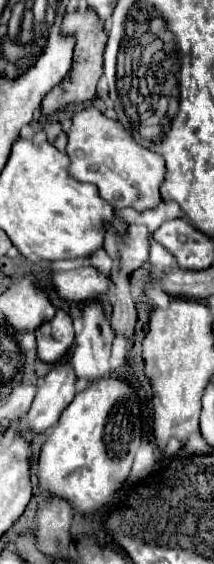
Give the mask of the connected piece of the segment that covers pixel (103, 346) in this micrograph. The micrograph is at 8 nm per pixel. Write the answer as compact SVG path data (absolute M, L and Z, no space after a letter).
M92 300L82 310L84 328L74 340L72 366L76 376L96 380L108 376L110 370L110 346L114 330L104 316L104 308L98 300Z

